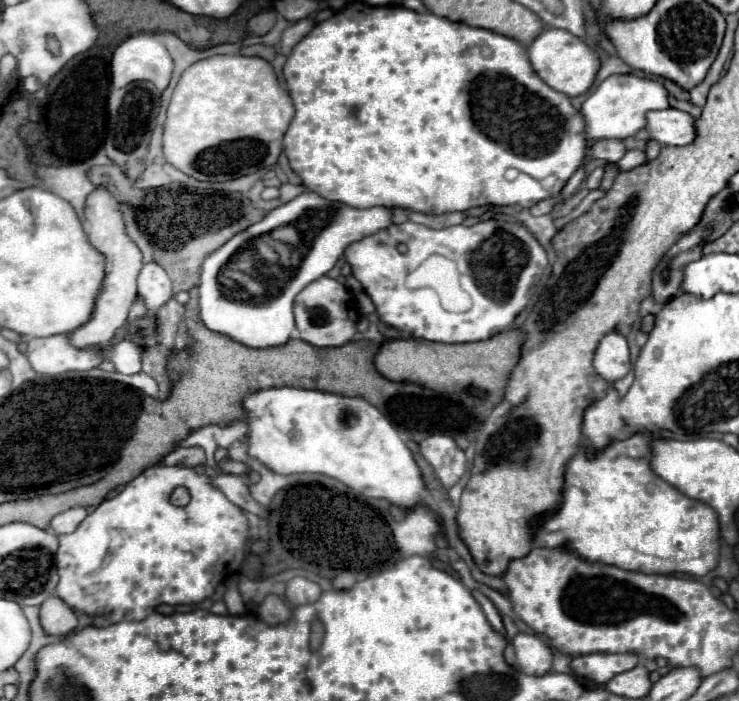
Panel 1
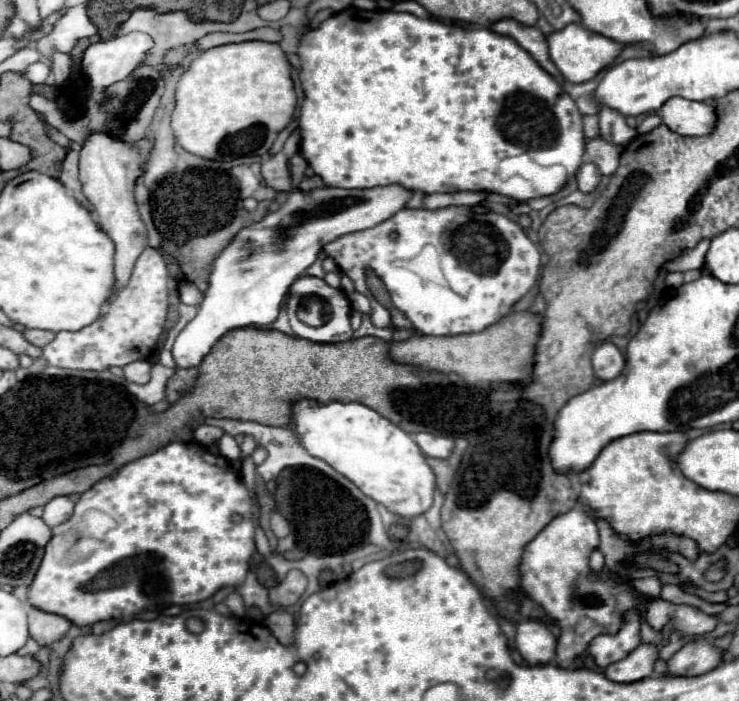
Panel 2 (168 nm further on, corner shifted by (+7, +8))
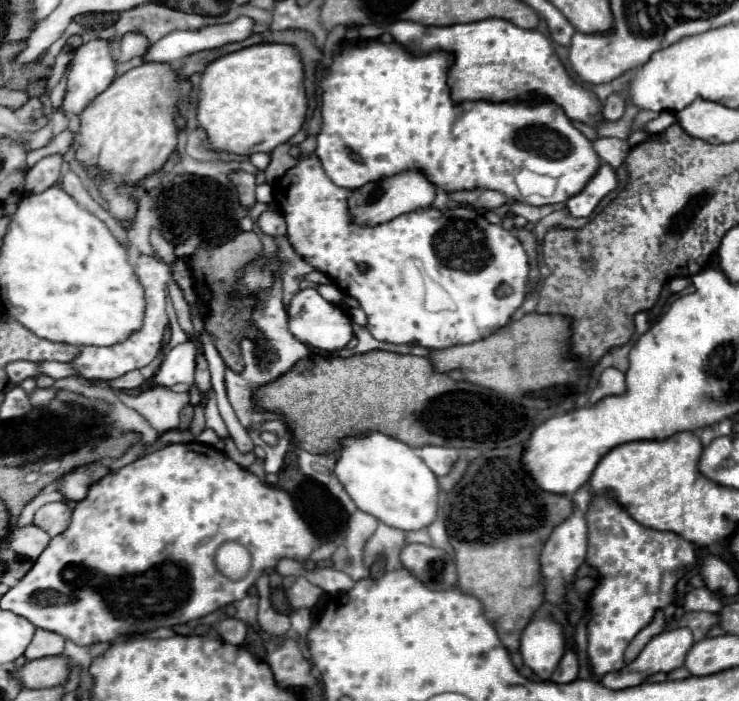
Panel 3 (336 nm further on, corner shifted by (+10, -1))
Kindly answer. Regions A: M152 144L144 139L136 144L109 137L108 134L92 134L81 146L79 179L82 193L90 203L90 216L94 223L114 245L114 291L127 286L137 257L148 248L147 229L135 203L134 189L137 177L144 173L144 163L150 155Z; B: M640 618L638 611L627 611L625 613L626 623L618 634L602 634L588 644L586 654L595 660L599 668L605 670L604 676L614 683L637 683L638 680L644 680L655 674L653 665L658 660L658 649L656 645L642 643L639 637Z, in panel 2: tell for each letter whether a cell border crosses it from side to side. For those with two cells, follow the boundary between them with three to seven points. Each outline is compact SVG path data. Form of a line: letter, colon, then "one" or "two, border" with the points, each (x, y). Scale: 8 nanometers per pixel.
A: one
B: two, border (642, 643), (639, 643), (622, 659), (611, 663), (604, 669)

